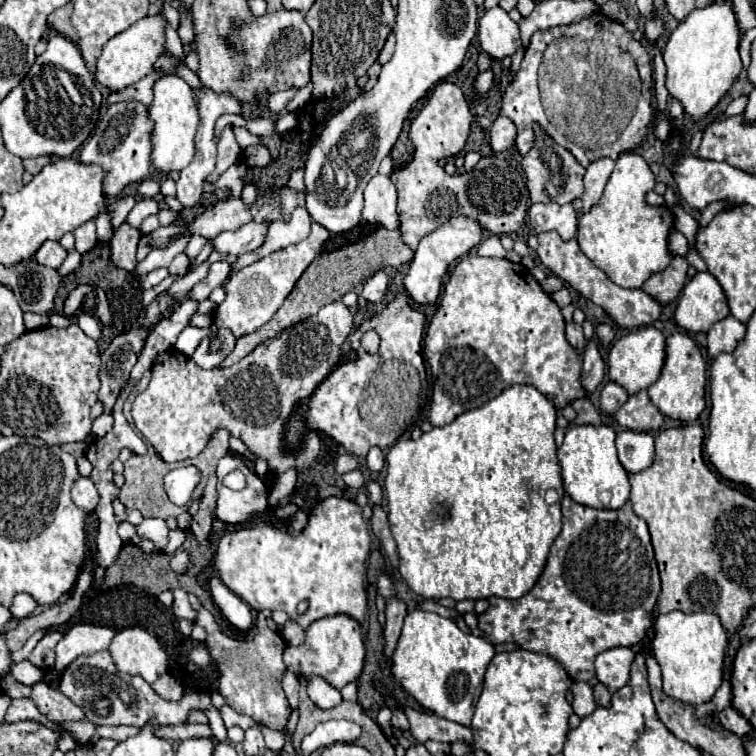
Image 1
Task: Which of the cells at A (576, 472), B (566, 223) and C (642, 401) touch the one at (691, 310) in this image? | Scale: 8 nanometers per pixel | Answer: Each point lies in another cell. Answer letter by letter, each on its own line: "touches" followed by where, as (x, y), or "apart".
A: apart
B: apart
C: apart

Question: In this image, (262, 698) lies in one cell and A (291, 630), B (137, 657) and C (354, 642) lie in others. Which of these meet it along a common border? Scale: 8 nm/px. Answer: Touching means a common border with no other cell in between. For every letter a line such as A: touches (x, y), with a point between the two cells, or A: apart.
A: touches (283, 639)
B: apart
C: touches (282, 655)

